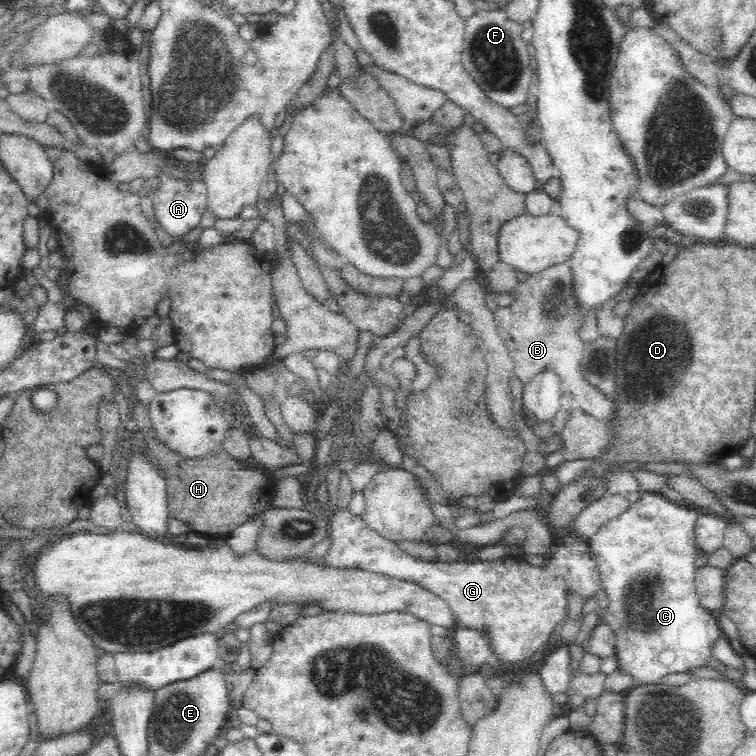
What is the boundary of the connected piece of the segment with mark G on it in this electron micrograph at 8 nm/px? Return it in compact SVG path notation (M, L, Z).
M339 509L338 514L331 521L331 545L324 559L328 559L329 563L336 566L373 570L422 583L448 601L456 619L456 627L481 635L487 642L489 653L502 666L516 666L516 664L520 666L520 664L534 664L534 662L545 660L544 652L552 636L567 620L568 602L574 597L585 600L594 596L601 587L601 578L587 540L578 537L570 530L565 531L560 537L554 537L550 550L542 559L506 555L495 560L470 562L470 564L438 560L426 562L416 560L406 551L399 549L394 541L371 530L360 515L351 514L346 509Z

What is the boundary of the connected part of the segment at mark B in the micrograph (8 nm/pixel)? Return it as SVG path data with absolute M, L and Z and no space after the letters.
M570 260L547 266L535 273L527 273L524 279L520 279L516 283L510 294L514 296L514 301L509 306L498 307L498 311L494 311L493 314L497 335L512 359L512 372L524 383L540 374L548 372L553 374L560 384L561 395L572 395L572 404L575 407L584 409L587 414L591 414L599 420L607 421L612 416L613 400L602 395L580 372L580 362L584 354L584 346L586 346L580 336L580 330L586 324L588 310L591 308L576 295L574 273L572 273Z

